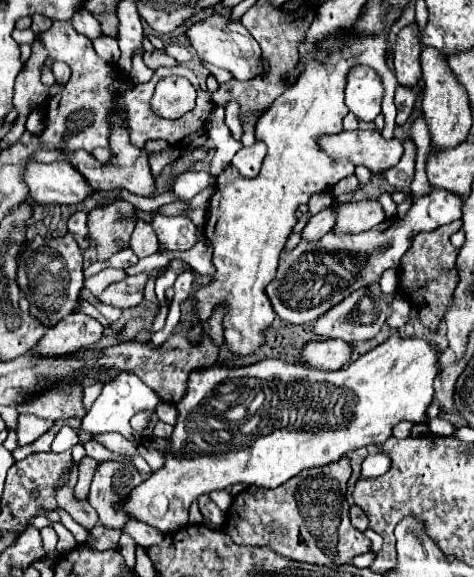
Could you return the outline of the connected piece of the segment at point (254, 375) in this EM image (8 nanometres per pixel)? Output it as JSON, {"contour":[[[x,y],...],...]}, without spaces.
{"contour":[[[390,336],[386,342],[378,344],[376,348],[372,348],[370,352],[366,352],[364,356],[360,356],[356,362],[346,364],[340,370],[334,372],[322,372],[322,370],[314,370],[314,368],[306,368],[300,364],[286,364],[282,360],[276,358],[264,358],[256,364],[250,366],[226,366],[222,362],[214,362],[212,366],[200,368],[196,372],[192,372],[188,376],[188,388],[186,394],[182,396],[182,400],[176,404],[178,410],[178,420],[174,426],[174,432],[170,436],[170,444],[164,456],[164,466],[156,472],[152,472],[142,484],[138,484],[138,488],[132,488],[130,496],[126,496],[126,504],[118,504],[118,508],[122,508],[130,518],[146,522],[154,528],[158,528],[164,534],[176,532],[180,528],[184,528],[188,524],[188,508],[194,500],[198,500],[198,496],[202,494],[210,494],[214,490],[230,490],[234,484],[246,484],[246,486],[262,486],[262,488],[278,488],[280,484],[284,484],[288,478],[296,476],[300,470],[304,468],[314,468],[314,466],[324,466],[330,462],[340,460],[346,452],[362,448],[362,446],[370,446],[370,444],[384,444],[390,436],[392,436],[392,428],[402,422],[402,420],[410,420],[410,422],[422,422],[426,420],[426,408],[432,402],[432,382],[438,376],[438,346],[422,340],[418,336],[412,338],[400,338],[400,336]]]}

